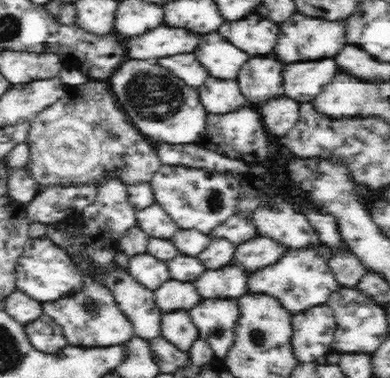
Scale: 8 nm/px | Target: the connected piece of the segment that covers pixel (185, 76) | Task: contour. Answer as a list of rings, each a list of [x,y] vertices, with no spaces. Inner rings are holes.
[[[177,54],[167,58],[157,58],[154,61],[163,68],[172,70],[175,76],[184,80],[189,86],[200,88],[210,77],[209,71],[195,58],[195,54]]]

